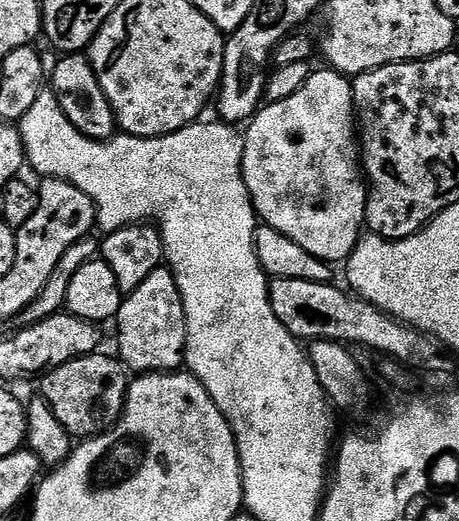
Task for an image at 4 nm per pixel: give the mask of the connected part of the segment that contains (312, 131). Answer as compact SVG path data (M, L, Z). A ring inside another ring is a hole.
M313 71L297 92L282 102L265 103L243 133L242 170L252 206L267 227L298 242L314 258L325 262L347 261L365 227L368 184L358 151L358 121L352 103L352 80L339 72Z

